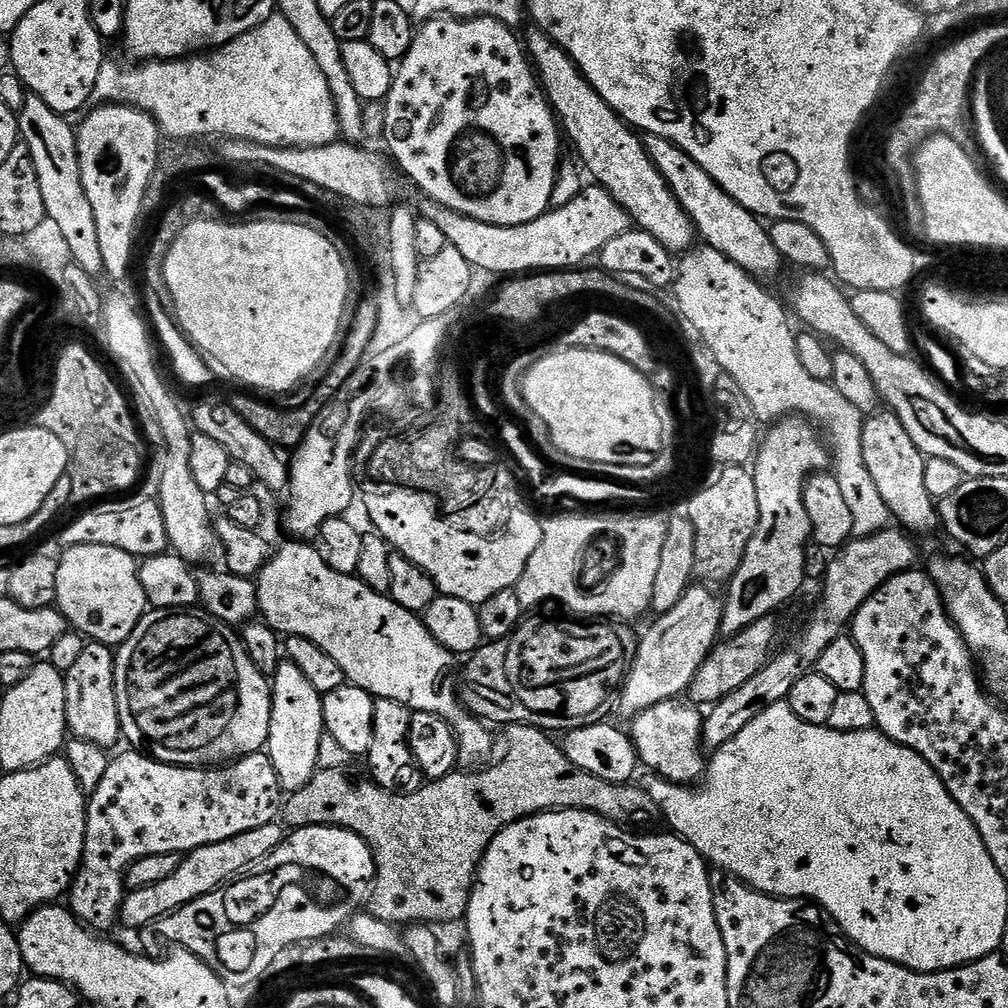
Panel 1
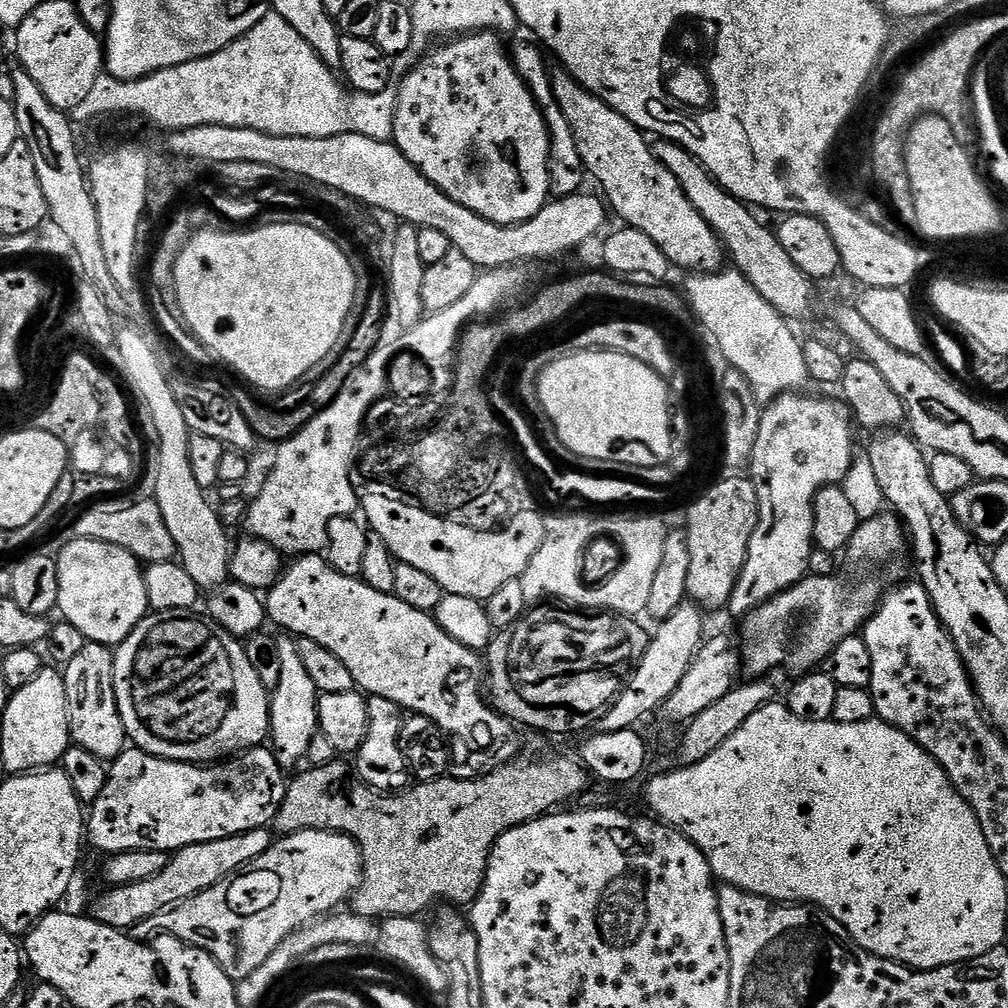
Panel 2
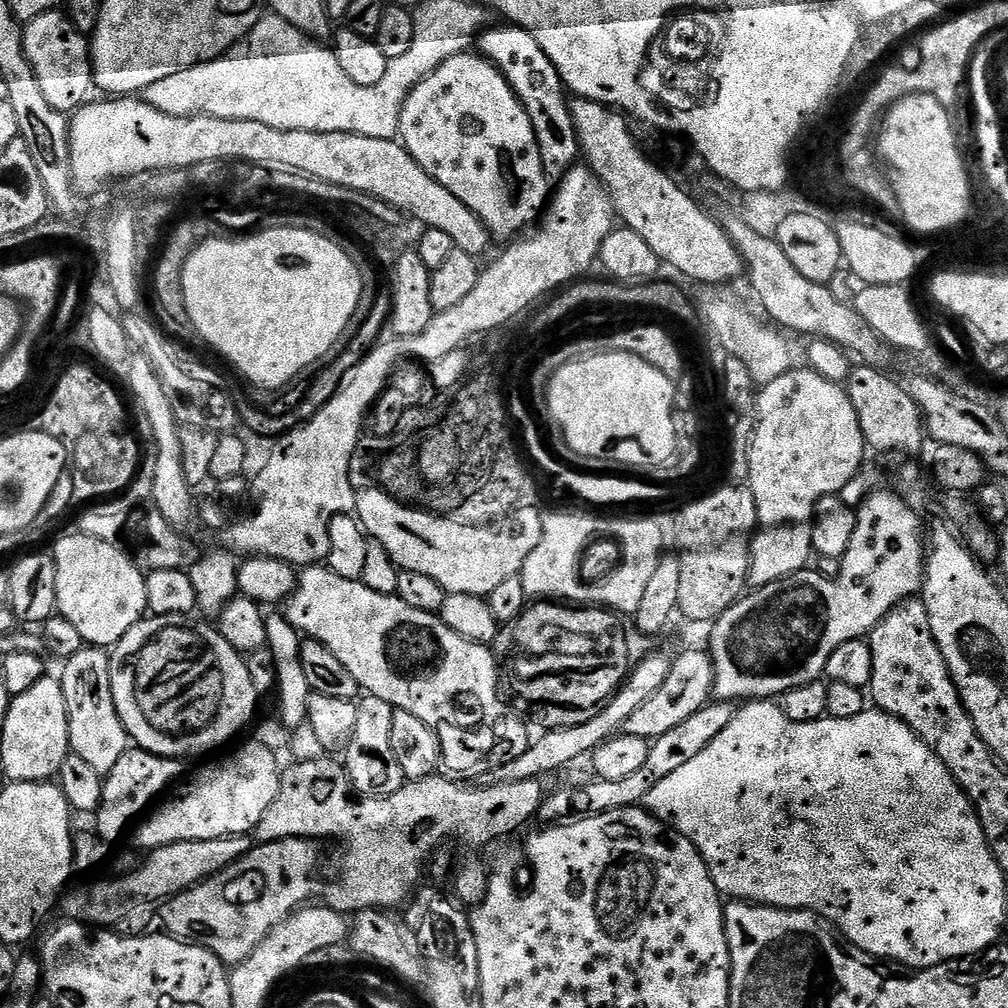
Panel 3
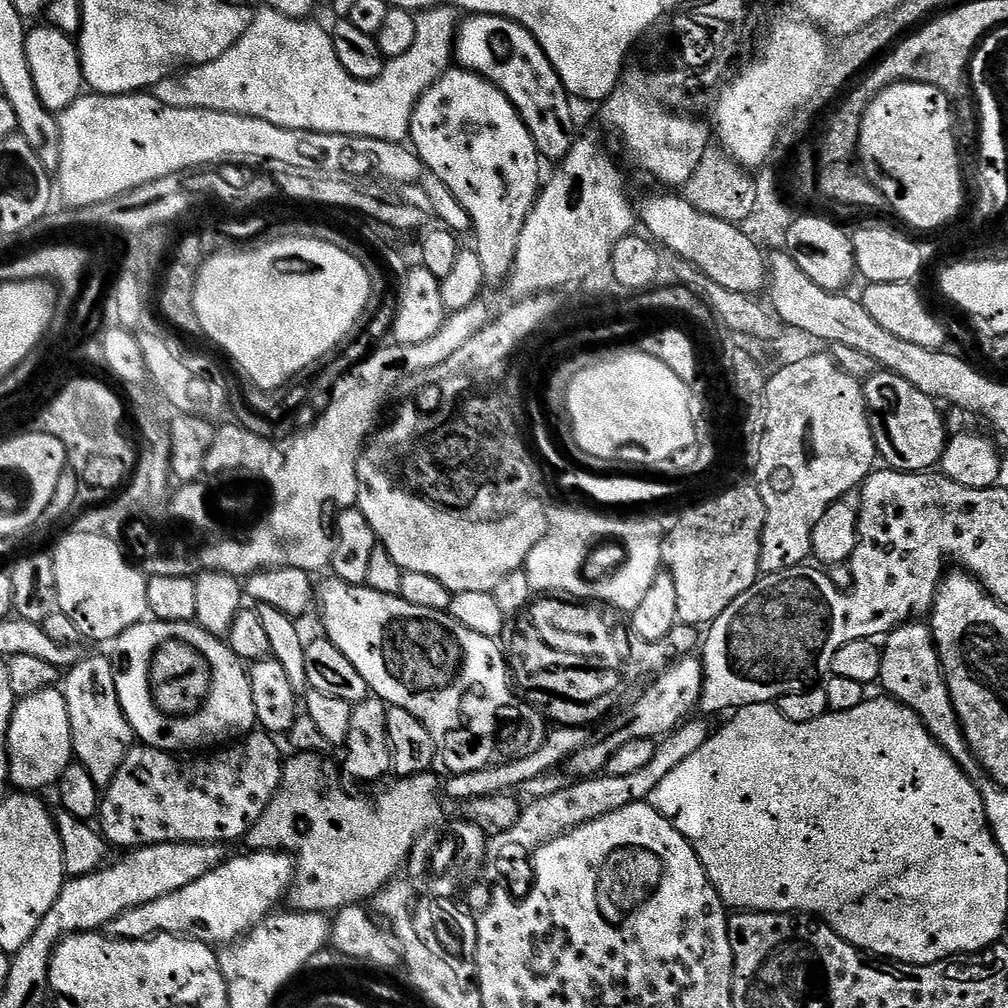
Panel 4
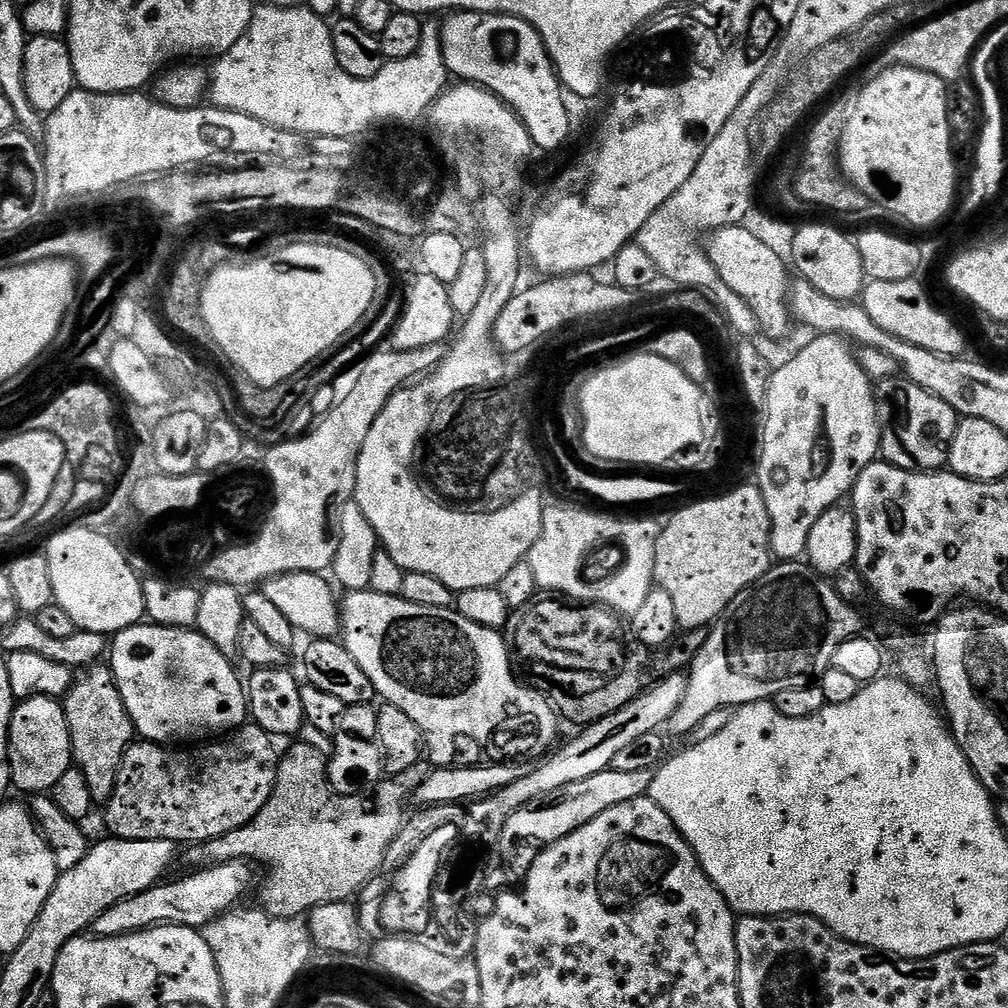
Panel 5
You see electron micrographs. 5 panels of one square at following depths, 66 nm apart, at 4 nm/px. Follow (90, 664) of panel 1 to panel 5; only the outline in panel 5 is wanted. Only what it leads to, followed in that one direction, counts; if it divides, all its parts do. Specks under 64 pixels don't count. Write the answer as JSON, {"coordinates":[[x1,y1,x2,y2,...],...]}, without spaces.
{"coordinates":[[101,662,85,667,75,677,74,683,63,697,66,722,70,726,70,742,75,767,86,774,90,794,97,805,107,805,118,782,118,770,126,750,134,742,132,719,122,702,122,694,112,677,111,667]]}

